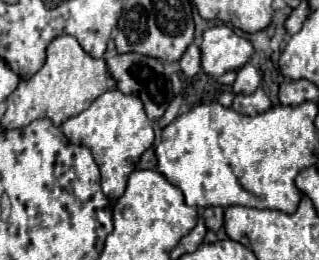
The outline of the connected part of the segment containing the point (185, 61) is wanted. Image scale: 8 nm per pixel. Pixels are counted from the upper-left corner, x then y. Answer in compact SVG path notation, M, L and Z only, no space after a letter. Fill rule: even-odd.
M196 44L188 46L188 50L180 58L180 68L186 76L194 76L200 70L200 48Z

